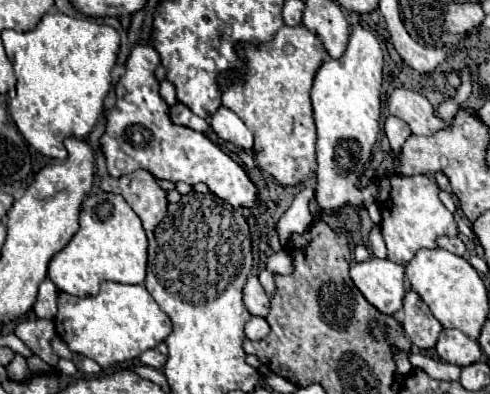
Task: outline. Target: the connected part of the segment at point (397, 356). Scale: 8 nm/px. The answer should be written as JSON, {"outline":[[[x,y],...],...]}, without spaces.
{"outline":[[[396,350],[396,352],[394,352],[394,360],[396,360],[396,366],[398,366],[398,372],[396,372],[396,374],[400,374],[400,376],[406,376],[406,374],[412,370],[412,366],[410,366],[410,360],[406,358],[406,354],[404,354],[404,352]]]}

